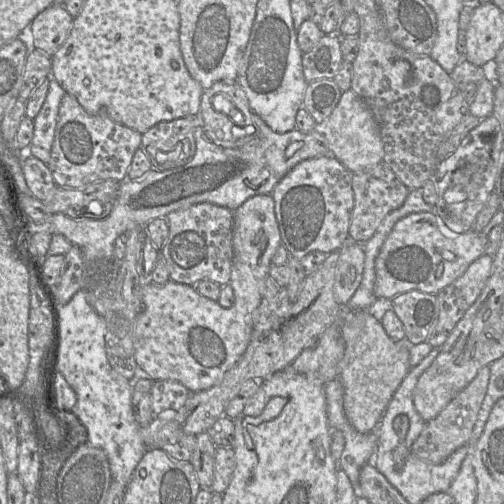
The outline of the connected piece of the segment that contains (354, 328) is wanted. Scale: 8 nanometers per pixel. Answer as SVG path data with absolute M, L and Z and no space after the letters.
M354 310L351 311L351 313L348 313L348 315L345 318L344 326L343 326L343 337L345 342L345 353L344 357L341 361L341 368L339 372L339 380L342 383L343 386L343 407L345 415L352 425L352 427L360 432L360 433L368 433L370 431L376 431L379 421L381 420L384 412L386 411L386 408L391 401L393 394L405 378L405 376L408 374L408 372L411 369L411 365L409 362L409 348L410 345L414 344L408 344L407 342L395 342L393 341L385 332L382 323L380 320L375 318L371 313L369 313L367 310Z

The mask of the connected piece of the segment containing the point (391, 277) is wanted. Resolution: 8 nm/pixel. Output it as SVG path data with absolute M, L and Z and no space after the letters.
M435 212L411 213L396 222L376 257L375 295L392 299L411 290L436 295L485 254L485 245L486 236L474 230L456 233Z

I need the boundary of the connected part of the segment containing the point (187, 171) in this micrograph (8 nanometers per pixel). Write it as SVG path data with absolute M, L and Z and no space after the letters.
M255 113L253 121L253 139L236 149L213 143L202 125L198 125L194 133L196 151L186 164L164 171L151 169L141 179L121 181L113 208L105 219L73 219L53 213L50 224L54 233L63 235L73 246L80 248L85 262L106 259L113 257L116 238L131 228L145 227L151 220L164 218L172 211L203 202L234 212L255 195L271 194L275 185L300 162L331 154L320 127L307 133L297 128L277 133Z

